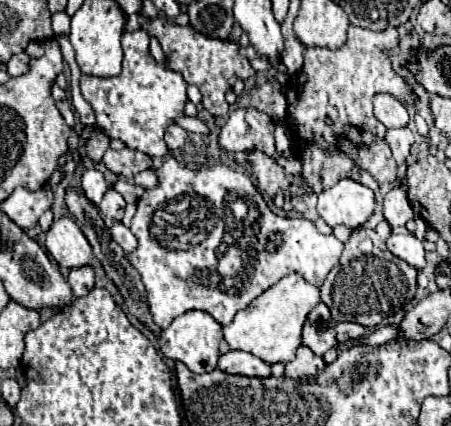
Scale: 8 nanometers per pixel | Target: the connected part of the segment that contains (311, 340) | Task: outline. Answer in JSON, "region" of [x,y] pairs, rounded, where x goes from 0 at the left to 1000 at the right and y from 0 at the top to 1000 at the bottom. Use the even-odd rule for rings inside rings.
{"region":[[[705,709],[670,770],[670,808],[683,812],[701,836],[714,836],[745,808],[745,751],[732,742],[732,728],[718,709]]]}

